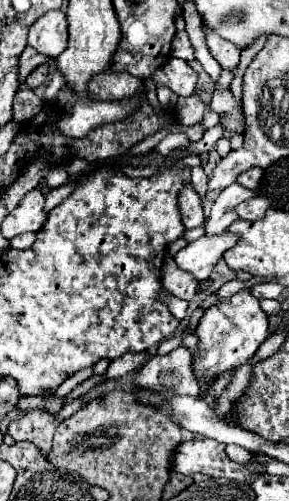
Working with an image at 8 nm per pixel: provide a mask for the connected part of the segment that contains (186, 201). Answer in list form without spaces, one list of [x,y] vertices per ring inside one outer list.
[[[190,184],[184,186],[184,190],[180,194],[180,212],[182,212],[182,222],[184,222],[186,230],[192,230],[204,222],[200,198]]]

